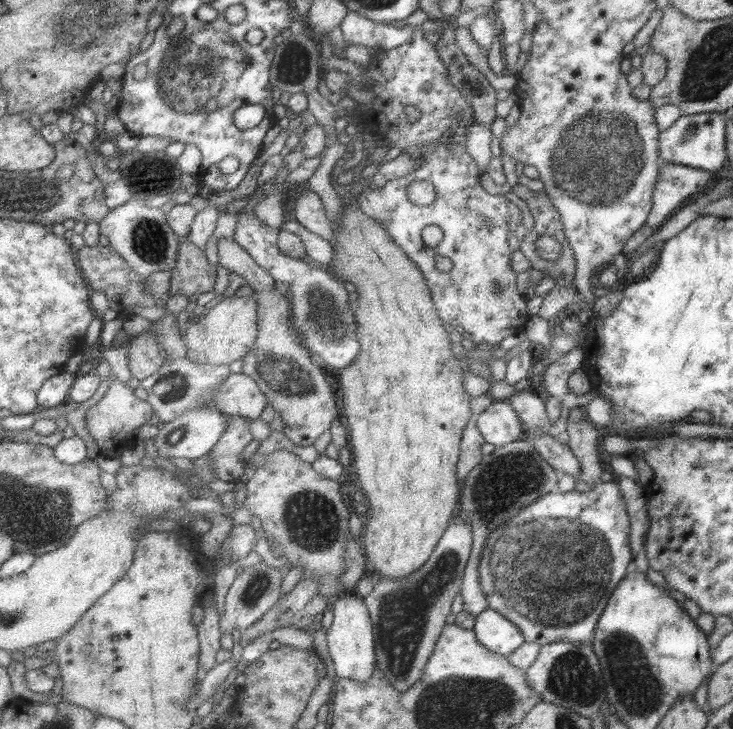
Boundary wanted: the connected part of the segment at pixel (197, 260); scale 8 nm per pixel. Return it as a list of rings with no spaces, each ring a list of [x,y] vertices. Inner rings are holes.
[[[182,238],[177,256],[177,266],[171,271],[171,296],[194,298],[202,292],[213,293],[217,282],[217,270],[205,257],[203,248],[191,240]]]

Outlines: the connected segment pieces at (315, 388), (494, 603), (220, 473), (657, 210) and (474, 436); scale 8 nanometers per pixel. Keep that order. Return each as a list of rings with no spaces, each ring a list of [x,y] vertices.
[[[221,238],[218,241],[219,262],[228,271],[232,271],[241,277],[247,286],[253,288],[253,297],[259,301],[259,336],[254,348],[244,357],[243,374],[251,376],[261,388],[261,391],[268,397],[274,411],[277,411],[284,423],[284,434],[297,446],[311,446],[317,442],[317,438],[323,432],[330,431],[335,421],[340,418],[335,387],[331,384],[326,371],[321,368],[320,360],[309,348],[305,347],[303,336],[299,336],[295,324],[293,324],[293,306],[290,304],[290,296],[275,291],[275,278],[265,268],[241,247],[234,238]]]
[[[600,482],[593,486],[589,492],[563,492],[559,493],[555,490],[541,496],[539,500],[521,508],[521,512],[517,512],[517,516],[513,516],[509,522],[501,524],[495,532],[491,532],[491,536],[485,543],[483,549],[483,557],[481,557],[481,565],[479,565],[479,572],[481,574],[481,586],[488,594],[490,607],[497,610],[504,617],[508,617],[513,624],[520,630],[524,636],[524,642],[542,644],[556,643],[557,641],[569,643],[581,643],[581,645],[589,645],[592,643],[592,635],[595,631],[597,619],[605,604],[611,596],[613,589],[619,580],[631,569],[631,551],[629,546],[629,515],[624,510],[624,500],[619,491],[618,484],[615,482]]]
[[[227,416],[230,420],[228,432],[213,448],[211,455],[215,457],[215,475],[217,480],[237,482],[245,474],[245,465],[239,462],[245,446],[255,439],[250,434],[250,420],[244,417]]]
[[[662,163],[657,170],[657,180],[651,192],[651,210],[647,214],[646,224],[660,227],[674,212],[701,194],[713,181],[713,173],[675,163]]]
[[[475,413],[464,431],[461,446],[461,456],[457,462],[457,477],[460,485],[464,485],[465,480],[469,478],[471,471],[484,459],[483,444],[486,440],[481,430],[478,428],[480,415]]]

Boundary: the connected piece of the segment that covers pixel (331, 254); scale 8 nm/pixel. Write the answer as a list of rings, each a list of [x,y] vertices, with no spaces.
[[[296,218],[290,219],[283,226],[282,230],[286,230],[295,233],[303,239],[305,243],[308,256],[323,264],[325,267],[330,267],[330,263],[335,258],[335,251],[333,251],[333,244],[326,238],[311,232],[308,228],[305,228]]]

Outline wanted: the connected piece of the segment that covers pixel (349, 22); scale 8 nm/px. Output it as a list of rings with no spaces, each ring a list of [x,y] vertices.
[[[350,12],[340,27],[343,39],[351,44],[362,44],[373,52],[403,46],[416,33],[417,26],[405,25],[402,28],[387,23],[377,23],[369,18]]]

